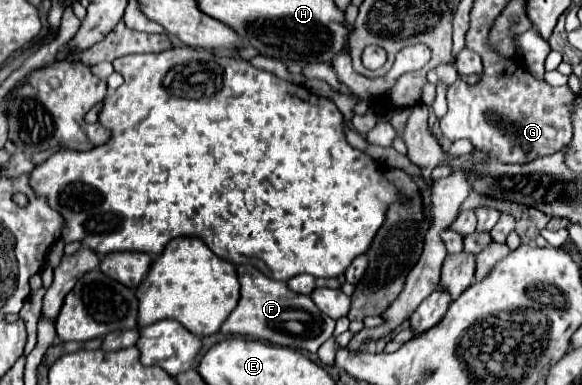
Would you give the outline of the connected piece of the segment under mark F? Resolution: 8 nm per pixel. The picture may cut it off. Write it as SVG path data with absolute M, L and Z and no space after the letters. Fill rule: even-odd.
M238 266L236 270L240 280L240 302L222 324L222 334L246 336L252 340L262 340L306 352L316 352L332 336L336 322L328 320L328 316L324 316L316 308L310 296L294 296L286 282L272 280L254 266Z

